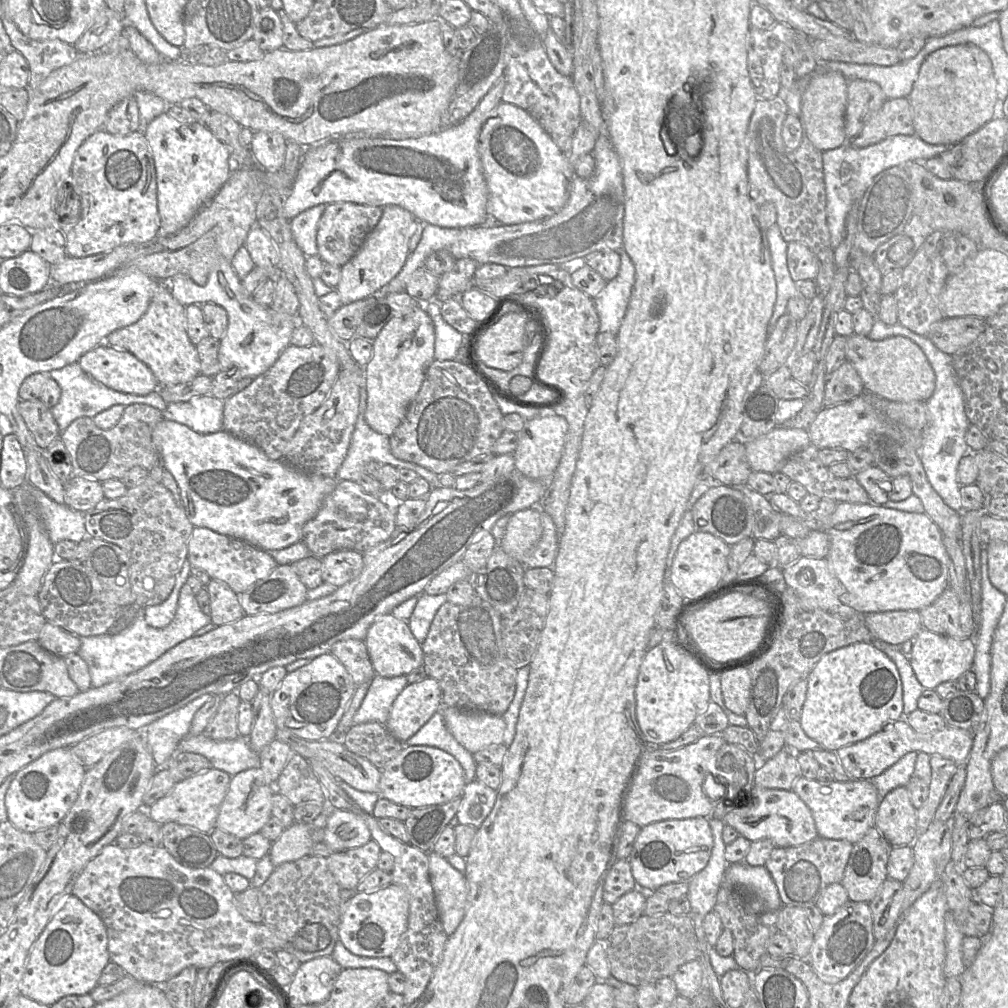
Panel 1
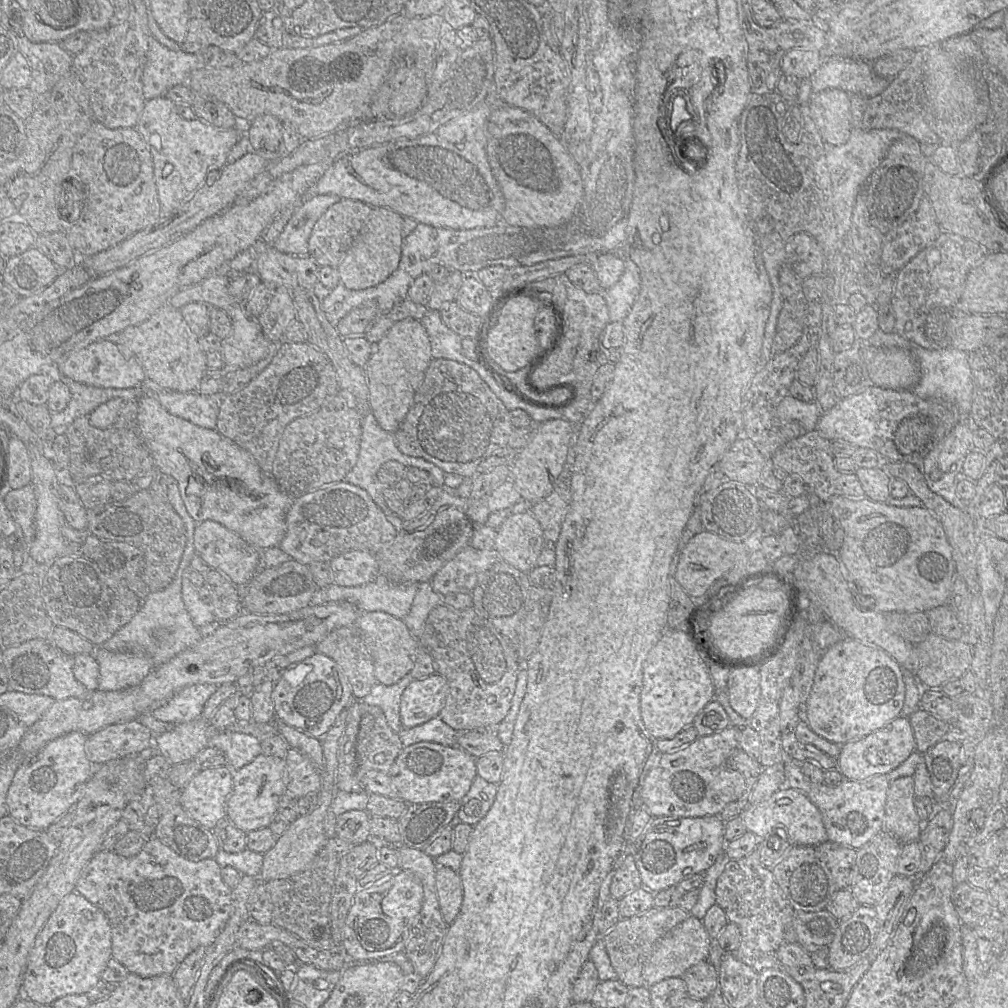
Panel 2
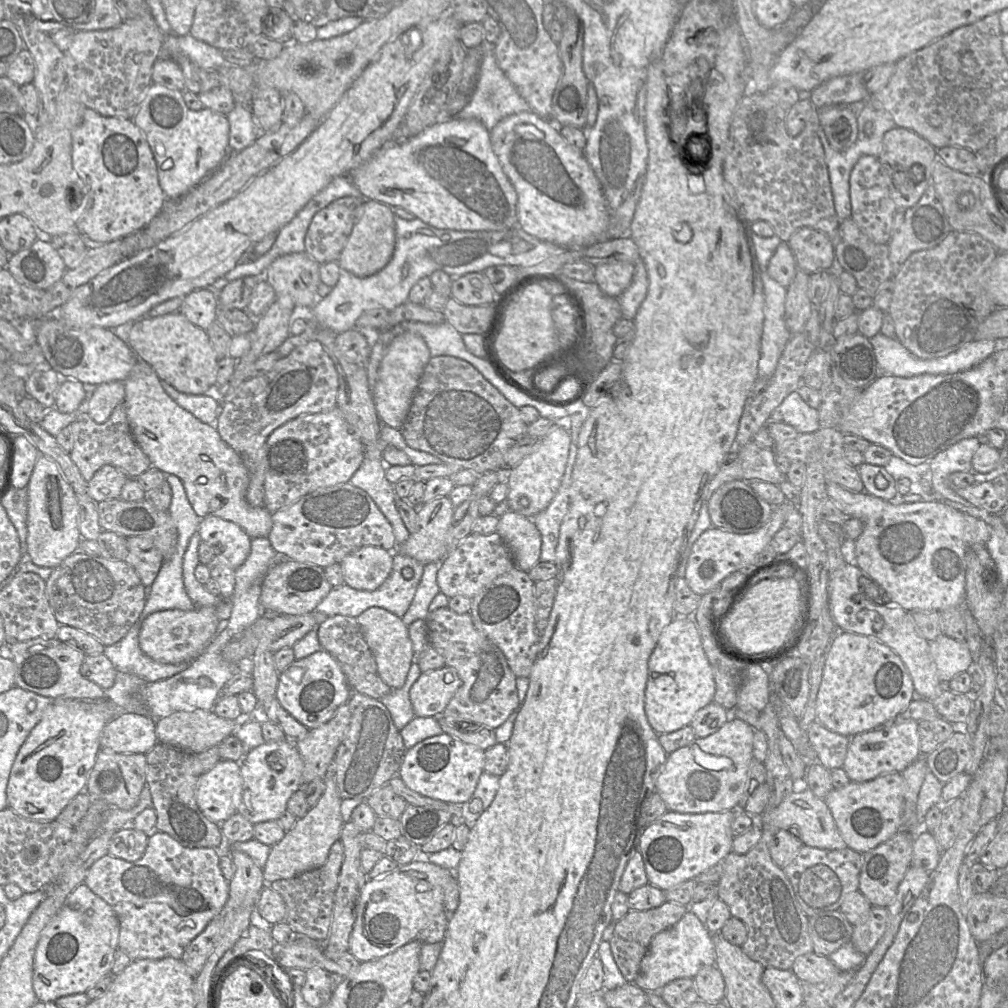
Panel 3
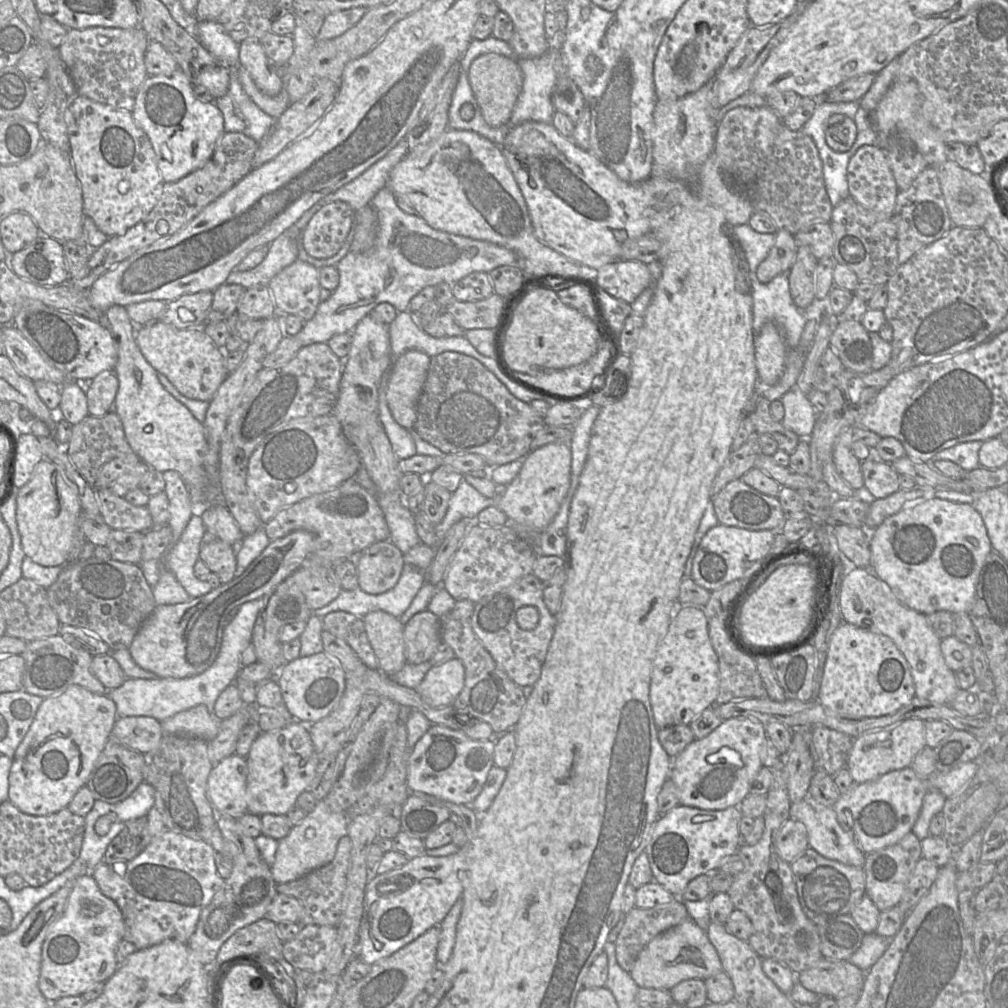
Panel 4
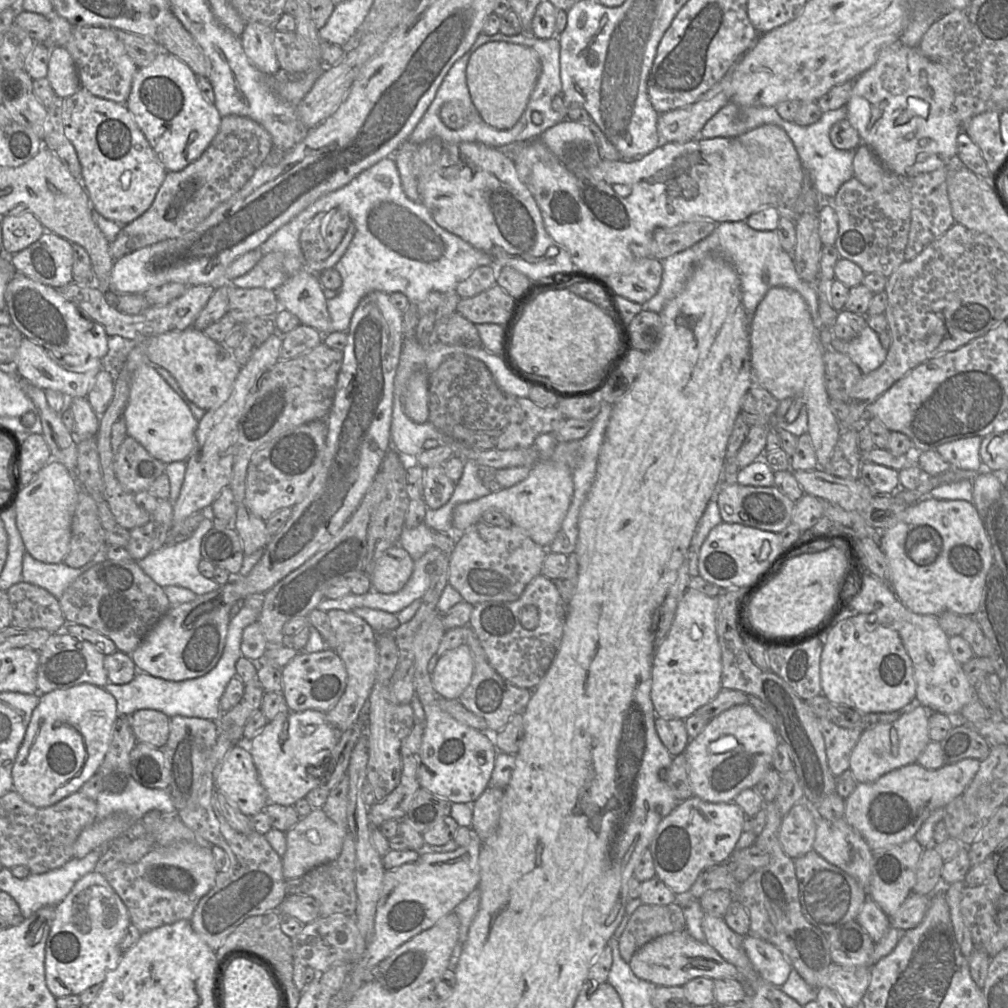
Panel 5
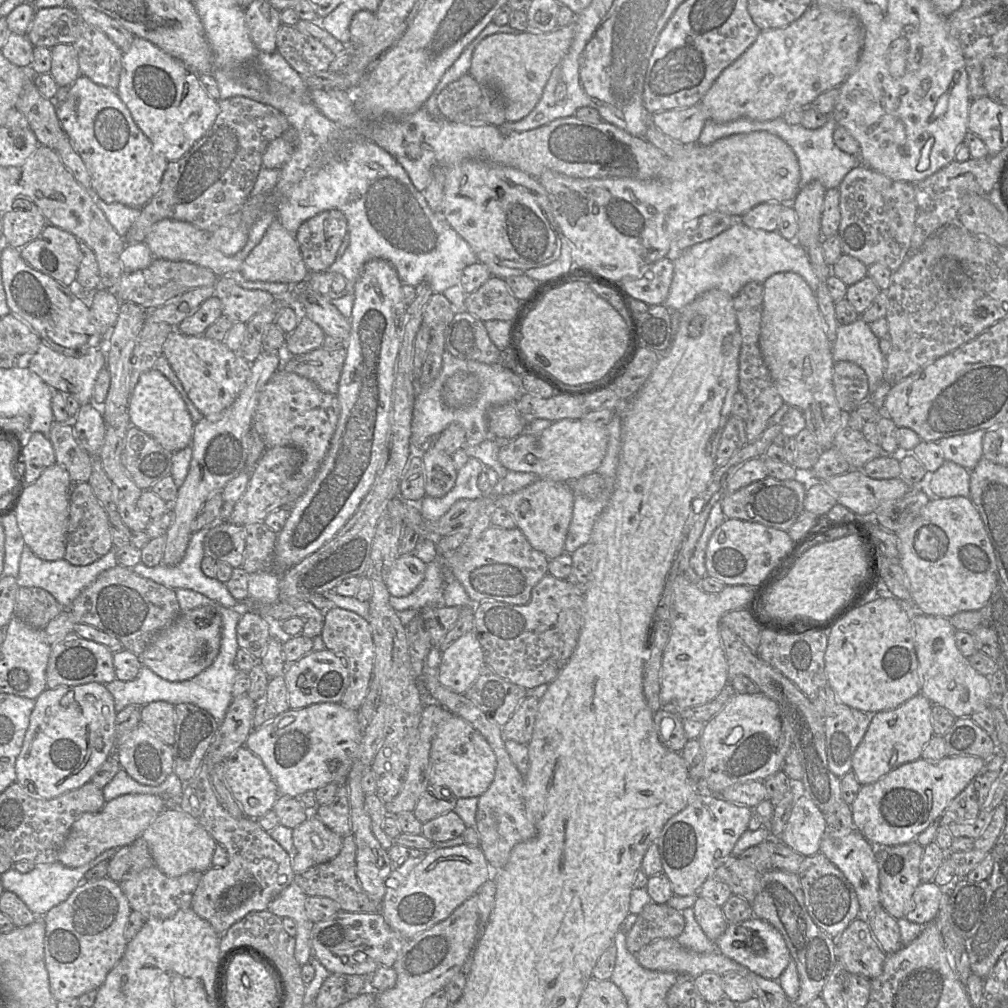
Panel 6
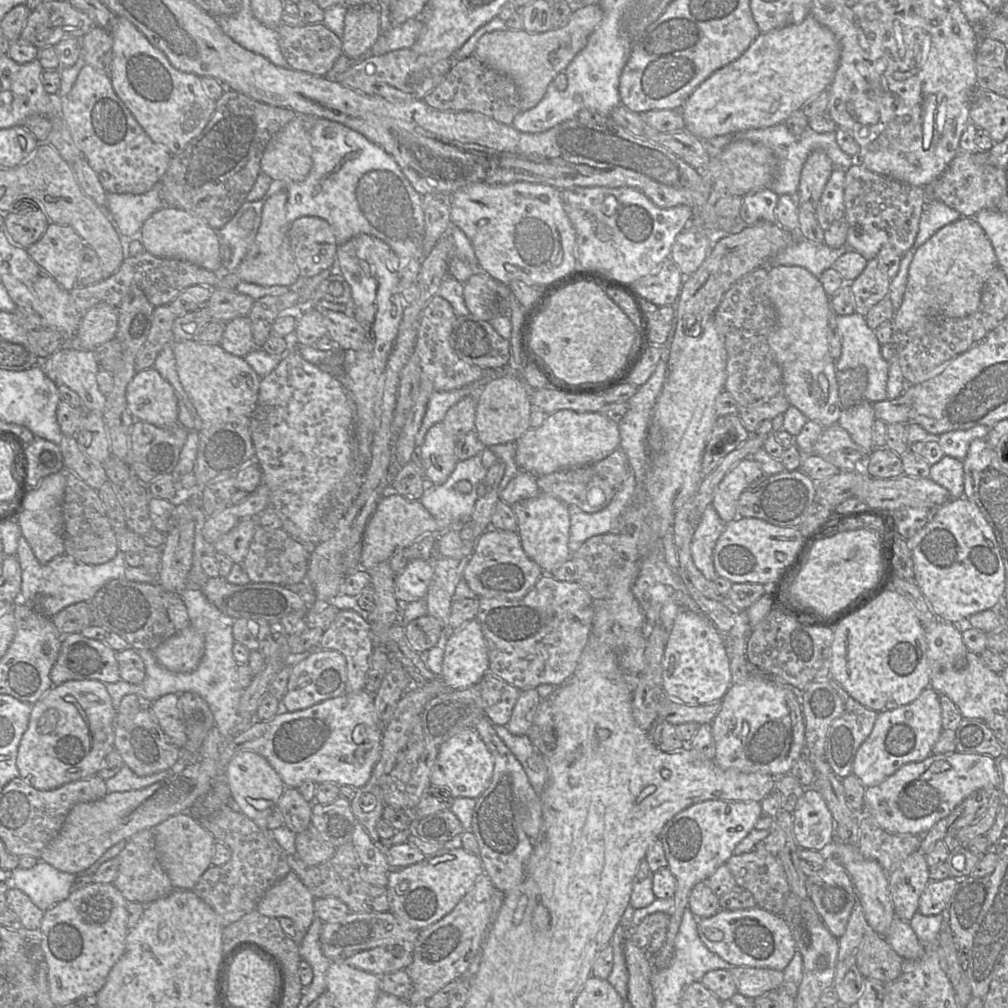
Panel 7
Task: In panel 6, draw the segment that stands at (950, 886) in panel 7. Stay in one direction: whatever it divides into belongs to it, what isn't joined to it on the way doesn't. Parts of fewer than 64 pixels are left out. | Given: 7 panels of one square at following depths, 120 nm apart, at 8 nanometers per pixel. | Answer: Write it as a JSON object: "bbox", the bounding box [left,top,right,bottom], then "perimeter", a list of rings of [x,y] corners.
{"bbox":[905,881,944,925],"perimeter":[[[933,881],[921,882],[914,891],[912,907],[905,918],[920,925],[935,921],[944,891]]]}

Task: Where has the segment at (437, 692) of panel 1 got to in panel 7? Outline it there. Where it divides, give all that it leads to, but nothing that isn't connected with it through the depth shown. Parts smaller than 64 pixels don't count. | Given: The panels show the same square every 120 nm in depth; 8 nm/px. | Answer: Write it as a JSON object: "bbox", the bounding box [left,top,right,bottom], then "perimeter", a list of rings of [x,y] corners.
{"bbox":[438,618,489,688],"perimeter":[[[476,618],[449,632],[443,643],[442,673],[438,677],[448,688],[476,685],[489,671],[488,649]]]}

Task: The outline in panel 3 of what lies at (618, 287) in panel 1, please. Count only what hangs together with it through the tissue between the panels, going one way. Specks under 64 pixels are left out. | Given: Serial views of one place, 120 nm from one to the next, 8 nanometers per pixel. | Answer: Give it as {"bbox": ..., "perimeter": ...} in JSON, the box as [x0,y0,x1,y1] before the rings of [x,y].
{"bbox":[617,260,649,320],"perimeter":[[[638,260],[634,265],[635,269],[630,285],[617,297],[622,318],[626,320],[633,320],[635,318],[649,287],[647,271],[643,261]]]}

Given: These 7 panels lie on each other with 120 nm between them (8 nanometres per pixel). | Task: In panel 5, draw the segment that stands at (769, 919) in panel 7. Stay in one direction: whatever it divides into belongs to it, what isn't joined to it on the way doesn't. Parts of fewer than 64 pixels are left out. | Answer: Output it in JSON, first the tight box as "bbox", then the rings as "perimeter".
{"bbox":[743,934,793,988],"perimeter":[[[750,934],[744,936],[743,947],[761,977],[780,988],[793,968],[783,953],[770,942]]]}

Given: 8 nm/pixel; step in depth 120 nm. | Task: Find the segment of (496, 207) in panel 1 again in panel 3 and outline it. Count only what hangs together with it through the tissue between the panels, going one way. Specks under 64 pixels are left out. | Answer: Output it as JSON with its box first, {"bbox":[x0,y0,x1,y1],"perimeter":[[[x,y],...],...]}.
{"bbox":[489,111,609,250],"perimeter":[[[532,111],[520,112],[505,117],[489,131],[492,150],[498,158],[503,172],[509,179],[517,194],[517,226],[525,233],[568,250],[585,248],[605,240],[605,233],[609,224],[609,212],[603,190],[599,180],[584,157],[584,152],[570,145],[559,133],[559,129],[548,120],[544,120]]]}

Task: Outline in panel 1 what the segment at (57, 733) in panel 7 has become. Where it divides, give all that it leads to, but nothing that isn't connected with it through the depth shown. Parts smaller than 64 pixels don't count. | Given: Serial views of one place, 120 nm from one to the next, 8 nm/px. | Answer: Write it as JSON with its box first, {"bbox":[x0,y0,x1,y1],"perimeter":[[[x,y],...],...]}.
{"bbox":[5,747,86,834],"perimeter":[[[70,747],[46,752],[14,775],[5,797],[8,820],[31,834],[59,825],[78,798],[86,770]]]}

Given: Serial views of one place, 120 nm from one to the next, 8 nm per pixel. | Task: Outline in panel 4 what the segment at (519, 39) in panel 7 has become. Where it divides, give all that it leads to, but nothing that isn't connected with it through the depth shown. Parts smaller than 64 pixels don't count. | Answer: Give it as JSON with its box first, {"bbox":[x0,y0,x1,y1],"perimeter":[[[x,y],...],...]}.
{"bbox":[468,53,523,128],"perimeter":[[[497,53],[482,54],[471,63],[468,78],[485,122],[494,128],[507,123],[523,84],[523,73],[518,59]]]}

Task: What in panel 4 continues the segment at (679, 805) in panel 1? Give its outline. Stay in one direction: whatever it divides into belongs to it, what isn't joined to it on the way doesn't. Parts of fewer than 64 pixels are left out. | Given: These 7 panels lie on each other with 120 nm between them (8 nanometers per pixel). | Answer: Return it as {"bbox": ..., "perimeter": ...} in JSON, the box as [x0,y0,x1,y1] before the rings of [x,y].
{"bbox":[669,716,767,810],"perimeter":[[[737,716],[725,719],[707,736],[694,739],[673,758],[669,778],[678,789],[679,804],[705,810],[722,810],[738,806],[749,793],[749,788],[759,769],[763,766],[763,749],[767,734],[765,725],[755,718]]]}

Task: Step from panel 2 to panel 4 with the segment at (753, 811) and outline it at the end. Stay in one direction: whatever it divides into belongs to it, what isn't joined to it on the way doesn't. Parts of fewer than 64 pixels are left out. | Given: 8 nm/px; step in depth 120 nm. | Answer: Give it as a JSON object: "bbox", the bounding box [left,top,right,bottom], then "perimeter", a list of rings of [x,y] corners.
{"bbox":[789,792,865,868],"perimeter":[[[808,792],[799,802],[791,803],[789,814],[805,825],[809,847],[828,859],[863,868],[865,853],[860,850],[852,834],[841,826],[833,807],[819,804]]]}

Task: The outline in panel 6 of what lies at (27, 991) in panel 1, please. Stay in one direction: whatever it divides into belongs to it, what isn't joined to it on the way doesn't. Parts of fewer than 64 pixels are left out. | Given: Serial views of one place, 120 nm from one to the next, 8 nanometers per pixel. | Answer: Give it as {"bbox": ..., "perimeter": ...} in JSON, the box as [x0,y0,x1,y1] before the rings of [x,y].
{"bbox":[42,877,130,1001],"perimeter":[[[104,877],[83,881],[68,899],[42,917],[46,926],[45,964],[50,990],[57,1001],[79,998],[102,986],[126,950],[124,929],[130,913],[128,899],[120,883]]]}

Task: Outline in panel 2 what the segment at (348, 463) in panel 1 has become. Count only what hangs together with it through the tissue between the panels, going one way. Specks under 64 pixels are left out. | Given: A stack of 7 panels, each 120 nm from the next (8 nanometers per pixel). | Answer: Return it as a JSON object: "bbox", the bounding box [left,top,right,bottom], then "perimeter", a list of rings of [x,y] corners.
{"bbox":[345,412,445,531],"perimeter":[[[372,412],[367,413],[362,418],[362,435],[360,441],[360,450],[357,463],[346,475],[345,481],[360,488],[366,490],[373,501],[382,509],[385,513],[387,519],[394,525],[394,527],[399,531],[403,527],[402,519],[397,516],[393,511],[389,509],[386,505],[382,492],[386,487],[382,482],[379,481],[377,477],[377,472],[379,469],[389,460],[396,460],[406,467],[417,467],[419,469],[425,470],[430,475],[430,483],[444,487],[445,472],[437,467],[432,462],[429,462],[421,457],[412,457],[403,454],[397,447],[395,443],[394,434],[384,430],[377,422],[375,416]]]}

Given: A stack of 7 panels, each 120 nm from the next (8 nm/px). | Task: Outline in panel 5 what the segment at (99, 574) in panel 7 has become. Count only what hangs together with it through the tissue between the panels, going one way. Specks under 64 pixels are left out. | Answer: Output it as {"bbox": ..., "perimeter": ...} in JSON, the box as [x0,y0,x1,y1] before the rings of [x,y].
{"bbox":[22,545,109,599],"perimeter":[[[103,545],[94,557],[80,568],[72,568],[64,562],[48,564],[36,560],[29,553],[25,553],[22,562],[22,581],[42,587],[54,597],[60,599],[64,591],[82,573],[94,565],[105,561],[109,545]]]}

